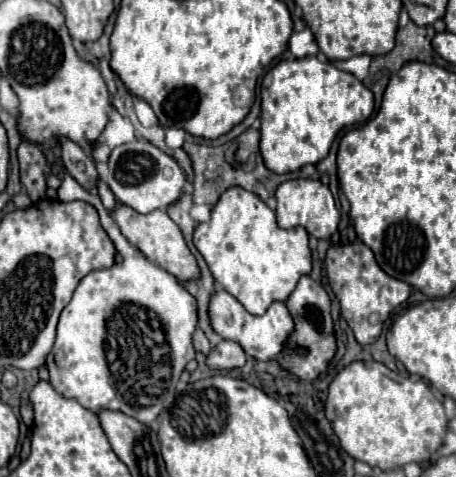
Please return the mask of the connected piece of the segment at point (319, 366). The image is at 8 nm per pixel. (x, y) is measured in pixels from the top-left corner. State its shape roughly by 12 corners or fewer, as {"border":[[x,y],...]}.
{"border":[[304,275],[278,363],[312,381],[334,355],[328,293]]}

